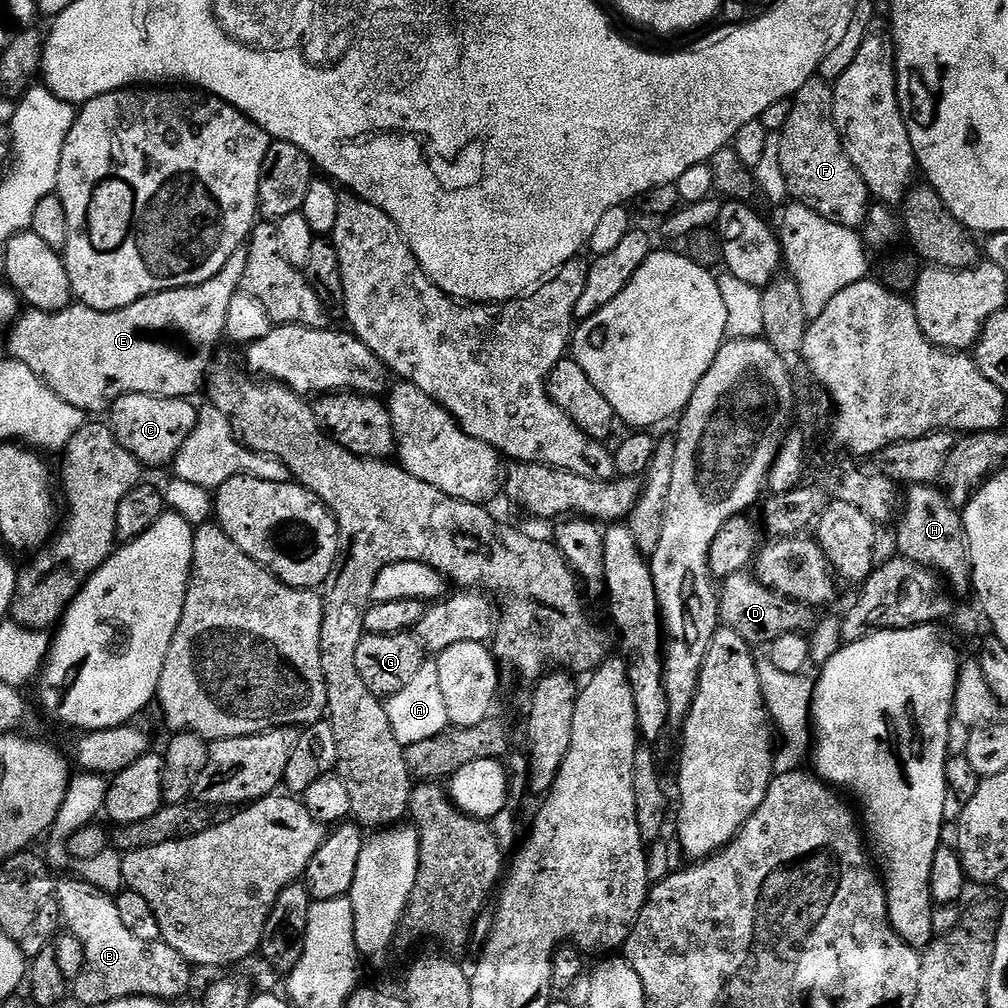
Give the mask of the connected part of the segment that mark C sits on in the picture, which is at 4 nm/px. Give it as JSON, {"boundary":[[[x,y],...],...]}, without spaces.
{"boundary":[[[126,394],[122,398],[118,398],[112,403],[110,409],[110,427],[112,433],[116,435],[116,440],[126,450],[130,450],[130,454],[134,454],[134,458],[139,460],[141,465],[152,468],[160,468],[163,464],[171,465],[176,459],[176,455],[182,450],[182,446],[186,442],[186,438],[190,438],[190,434],[196,429],[196,417],[198,415],[197,405],[192,405],[191,399],[187,400],[171,400],[170,398],[162,398],[161,396],[147,396],[146,394]]]}

